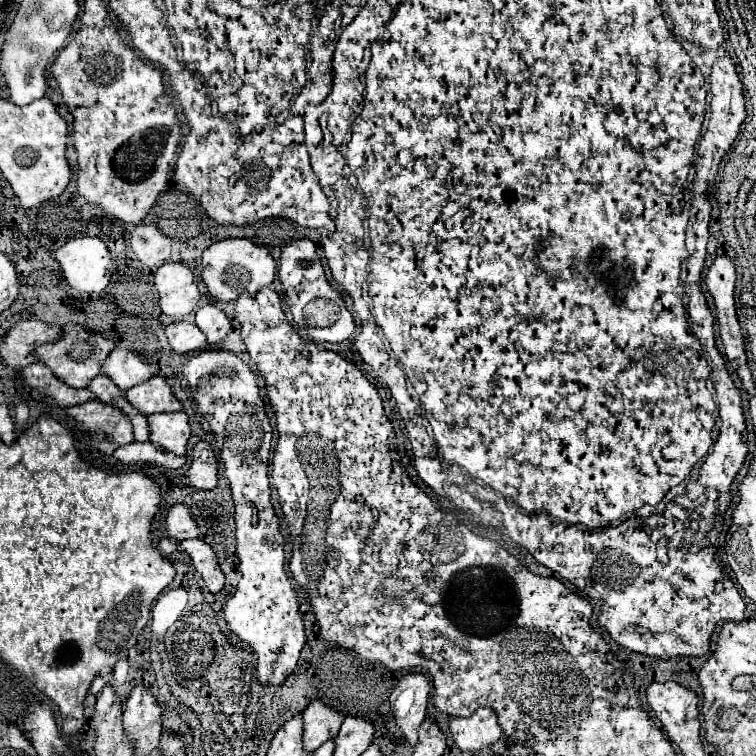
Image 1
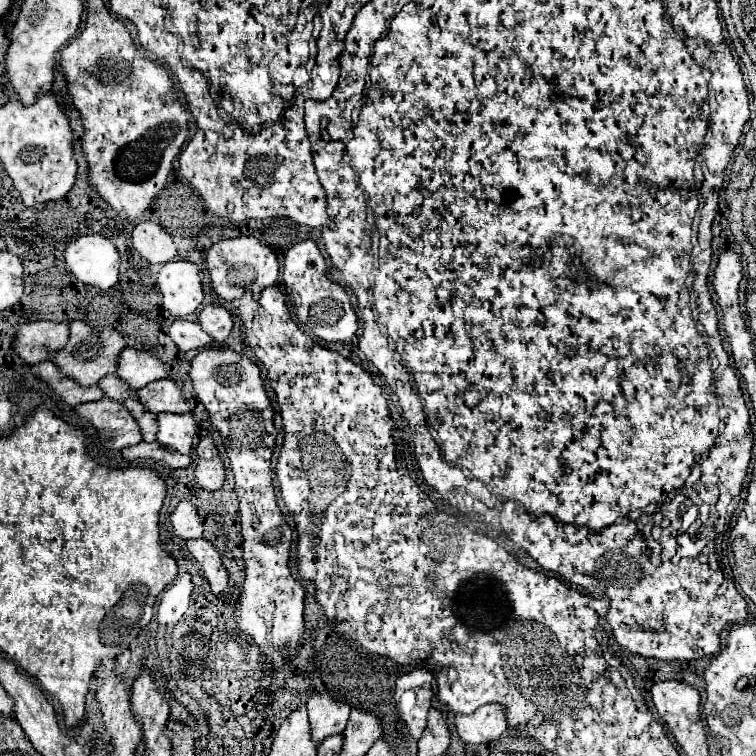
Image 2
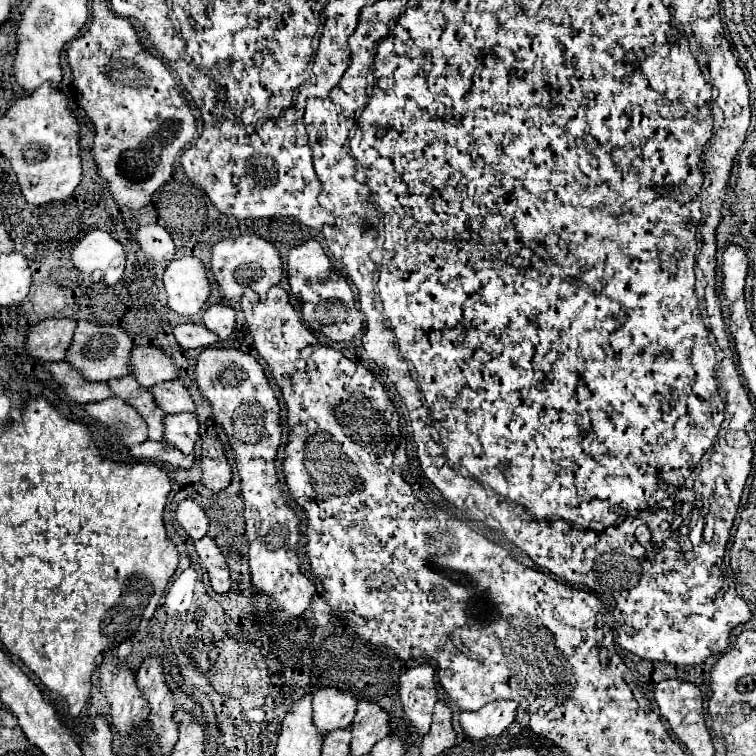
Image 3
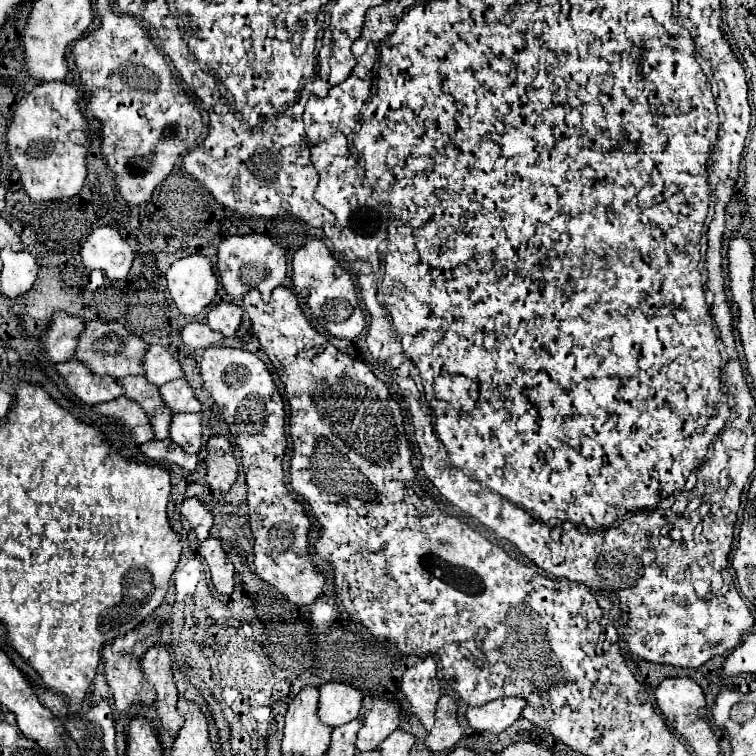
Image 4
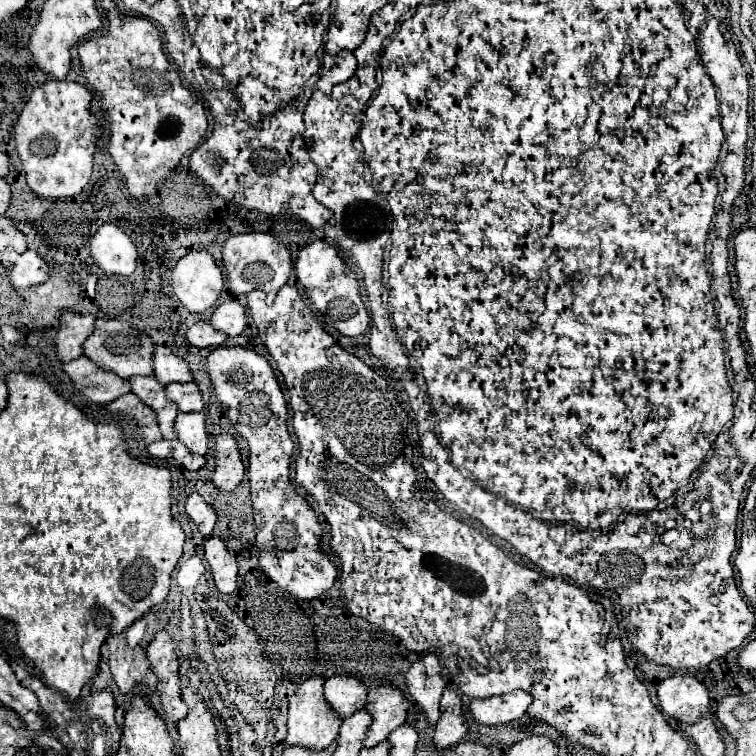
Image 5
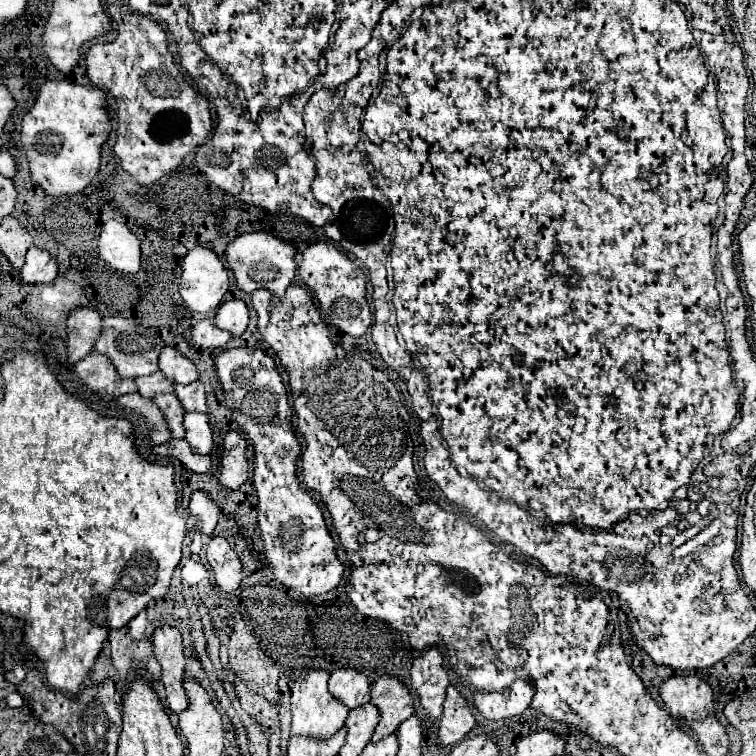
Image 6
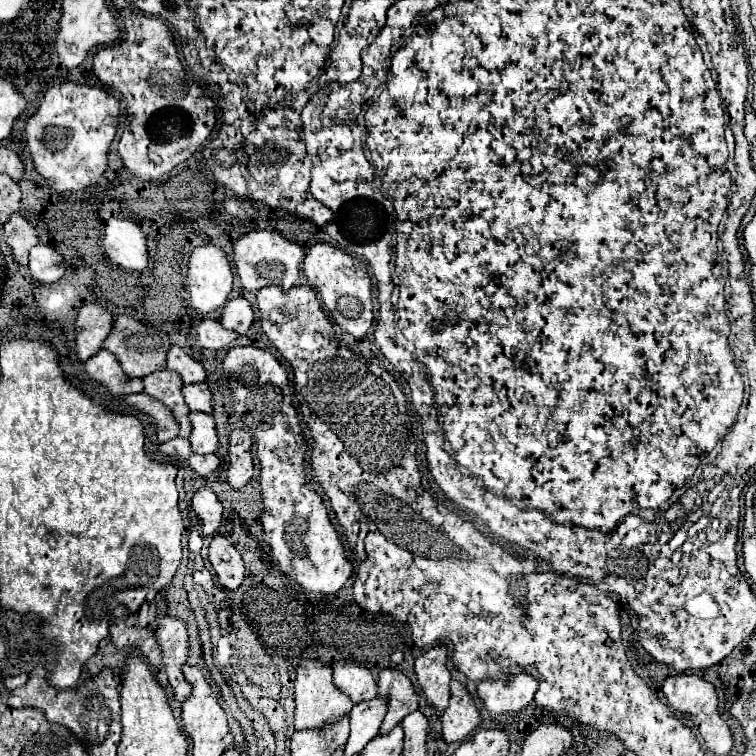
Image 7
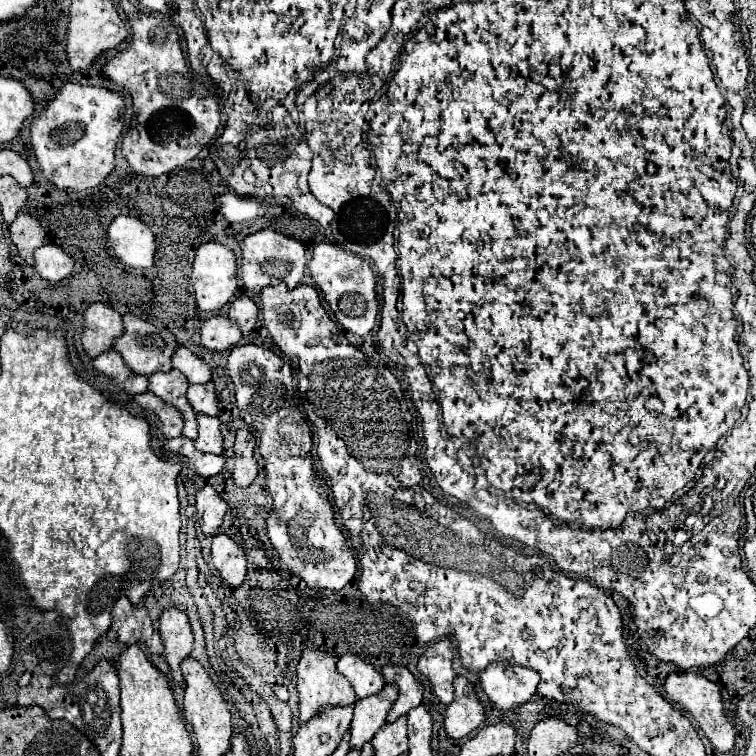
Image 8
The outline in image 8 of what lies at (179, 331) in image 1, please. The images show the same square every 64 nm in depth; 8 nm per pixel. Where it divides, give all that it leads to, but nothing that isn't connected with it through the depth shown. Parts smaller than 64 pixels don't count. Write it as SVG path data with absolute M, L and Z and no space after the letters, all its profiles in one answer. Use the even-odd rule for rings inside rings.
M216 314L202 326L202 344L208 350L220 352L234 348L240 338L242 338L240 328L226 314Z

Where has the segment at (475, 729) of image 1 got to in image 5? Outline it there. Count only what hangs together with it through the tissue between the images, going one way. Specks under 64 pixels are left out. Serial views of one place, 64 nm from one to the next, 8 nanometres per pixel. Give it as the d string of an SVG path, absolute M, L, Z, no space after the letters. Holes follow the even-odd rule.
M516 690L504 696L492 696L488 700L472 700L470 712L480 724L506 724L520 718L530 706L532 696L524 690Z

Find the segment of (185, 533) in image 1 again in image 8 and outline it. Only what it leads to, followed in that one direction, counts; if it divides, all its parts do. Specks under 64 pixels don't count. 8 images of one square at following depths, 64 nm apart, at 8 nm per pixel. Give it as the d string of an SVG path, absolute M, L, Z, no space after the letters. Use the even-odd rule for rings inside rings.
M206 484L196 494L196 510L200 514L202 532L204 534L216 534L216 530L220 528L220 524L226 516L226 502L210 484Z

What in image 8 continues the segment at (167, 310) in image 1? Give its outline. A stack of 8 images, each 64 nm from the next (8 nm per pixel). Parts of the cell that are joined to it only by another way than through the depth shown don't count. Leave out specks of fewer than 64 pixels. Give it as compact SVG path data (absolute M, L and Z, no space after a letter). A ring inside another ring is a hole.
M206 242L196 250L194 262L192 262L192 286L196 290L196 302L198 308L206 312L218 312L222 310L234 296L238 284L236 284L236 256L230 248L218 242Z

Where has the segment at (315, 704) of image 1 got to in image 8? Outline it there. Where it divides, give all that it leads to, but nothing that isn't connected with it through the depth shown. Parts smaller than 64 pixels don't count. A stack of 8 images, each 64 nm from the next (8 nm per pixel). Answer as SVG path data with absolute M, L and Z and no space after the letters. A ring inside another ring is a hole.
M348 652L348 654L340 656L338 670L340 670L340 674L344 674L352 682L358 698L378 694L384 688L384 678L380 676L380 670L376 666L364 662L356 654Z

